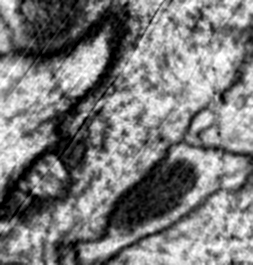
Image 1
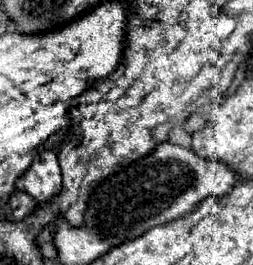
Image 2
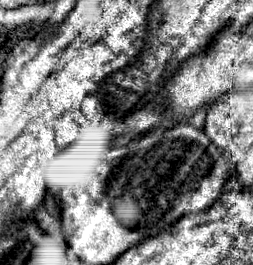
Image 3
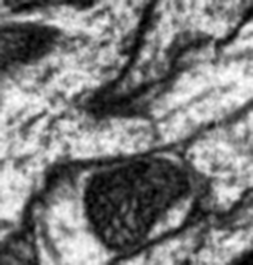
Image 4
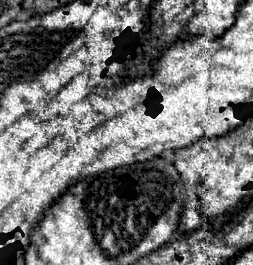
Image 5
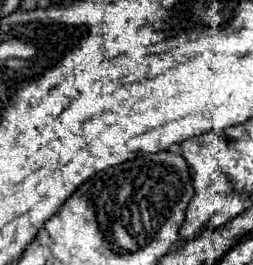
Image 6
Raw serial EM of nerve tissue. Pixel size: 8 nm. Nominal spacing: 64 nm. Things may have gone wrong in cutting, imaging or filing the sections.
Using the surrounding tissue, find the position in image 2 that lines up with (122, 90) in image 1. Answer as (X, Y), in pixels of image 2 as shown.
(120, 86)

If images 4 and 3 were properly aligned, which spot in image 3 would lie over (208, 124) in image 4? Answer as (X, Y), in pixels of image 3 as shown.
(223, 104)

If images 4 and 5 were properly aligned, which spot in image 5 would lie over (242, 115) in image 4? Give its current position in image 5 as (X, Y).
(232, 127)

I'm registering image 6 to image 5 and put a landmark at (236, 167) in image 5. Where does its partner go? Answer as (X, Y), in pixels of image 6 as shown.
(250, 157)

